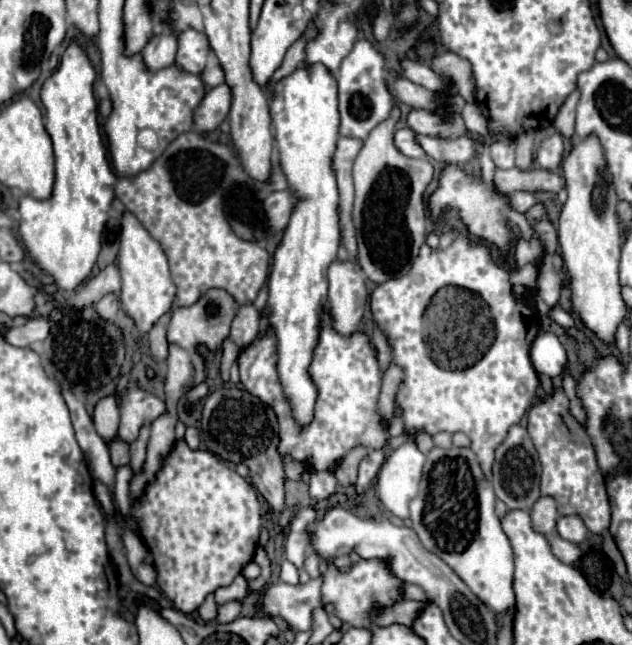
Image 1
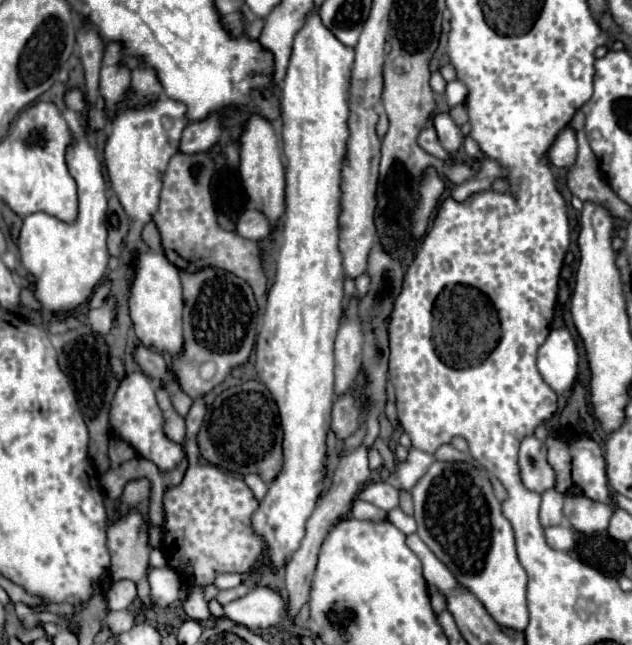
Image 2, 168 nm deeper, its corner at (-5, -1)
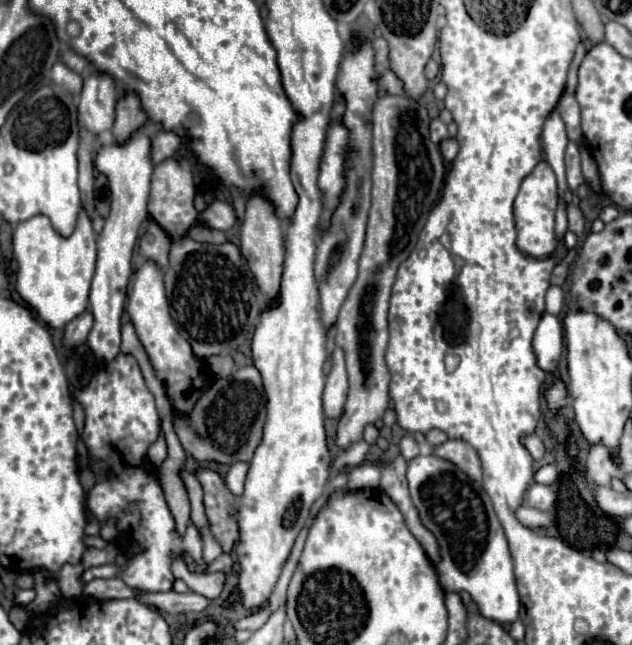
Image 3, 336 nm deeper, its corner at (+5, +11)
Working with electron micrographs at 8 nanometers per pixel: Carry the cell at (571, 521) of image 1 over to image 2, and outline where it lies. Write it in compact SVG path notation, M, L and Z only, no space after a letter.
M565 496L563 514L571 522L573 530L581 534L595 534L607 528L611 508L601 502L593 502L585 496Z

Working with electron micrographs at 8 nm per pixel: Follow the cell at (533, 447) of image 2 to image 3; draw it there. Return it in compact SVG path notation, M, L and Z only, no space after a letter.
M537 434L525 436L525 438L523 438L523 444L527 446L527 450L531 452L531 456L533 456L535 460L543 458L543 454L545 454L545 444L543 444L543 440L541 440Z

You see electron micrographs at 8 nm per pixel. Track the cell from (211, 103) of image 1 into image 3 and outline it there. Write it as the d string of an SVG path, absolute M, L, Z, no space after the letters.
M157 132L151 138L151 162L157 166L161 160L167 160L181 146L181 138L173 132Z

